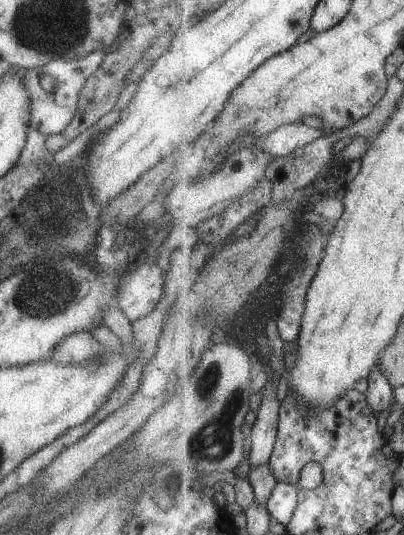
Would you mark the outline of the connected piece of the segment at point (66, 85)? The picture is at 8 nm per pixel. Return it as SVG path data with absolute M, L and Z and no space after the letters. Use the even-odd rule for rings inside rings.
M97 50L89 52L86 56L78 58L78 60L54 59L50 60L48 64L44 64L44 66L38 66L38 68L34 66L34 68L23 71L22 80L24 80L26 92L28 92L28 100L30 100L30 122L28 122L28 127L34 128L36 132L40 132L44 136L62 132L76 114L78 92L80 92L88 76L100 66L103 58L104 51ZM42 74L52 78L54 87L51 92L46 92L40 86L40 76Z

